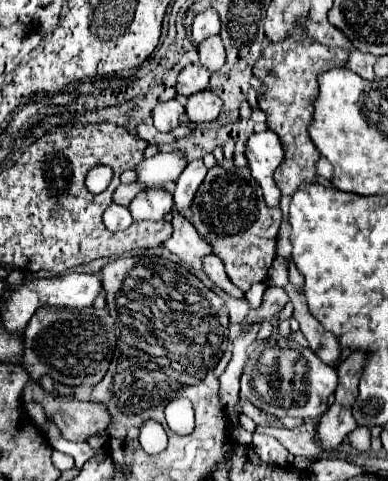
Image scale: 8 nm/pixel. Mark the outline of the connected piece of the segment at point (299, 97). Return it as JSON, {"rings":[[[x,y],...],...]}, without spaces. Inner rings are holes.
{"rings":[[[292,33],[284,37],[278,43],[270,43],[262,49],[260,57],[252,65],[254,77],[258,77],[266,91],[258,97],[258,107],[266,113],[266,125],[270,131],[274,131],[284,147],[284,159],[282,165],[274,173],[274,181],[282,195],[292,195],[298,185],[306,181],[316,181],[316,169],[314,163],[318,161],[318,151],[308,135],[308,125],[314,113],[314,101],[318,97],[318,75],[346,65],[346,49],[338,47],[326,47],[318,45],[316,41],[310,41],[308,37],[296,39]]]}

